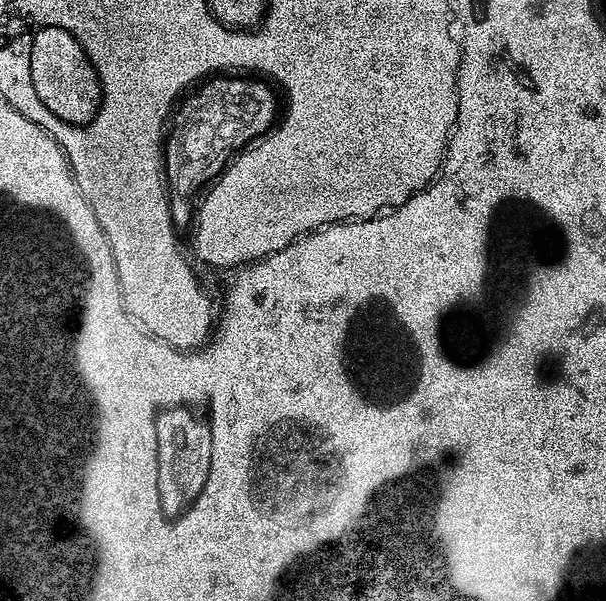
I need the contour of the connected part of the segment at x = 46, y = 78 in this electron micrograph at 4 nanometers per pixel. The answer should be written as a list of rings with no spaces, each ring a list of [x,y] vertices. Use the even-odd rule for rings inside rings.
[[[48,27],[39,30],[34,35],[34,43],[35,48],[33,48],[31,55],[19,57],[19,59],[23,59],[23,73],[27,75],[29,87],[35,89],[45,107],[51,109],[51,112],[57,115],[58,118],[64,116],[64,121],[69,125],[72,125],[73,122],[80,126],[95,125],[97,122],[95,111],[101,105],[101,87],[97,77],[95,77],[94,67],[86,53],[81,49],[81,45],[77,45],[64,31],[57,31],[56,28]]]

